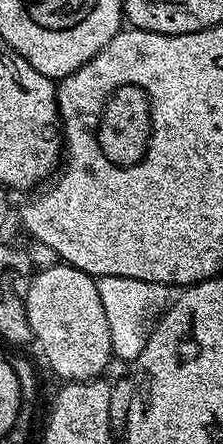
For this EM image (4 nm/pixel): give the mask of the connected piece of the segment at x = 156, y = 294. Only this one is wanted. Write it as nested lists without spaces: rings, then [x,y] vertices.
[[[118,275],[98,277],[96,286],[98,295],[102,299],[102,307],[106,311],[106,323],[110,327],[113,358],[121,357],[124,361],[135,362],[142,355],[149,335],[170,304],[169,286],[146,279]]]

